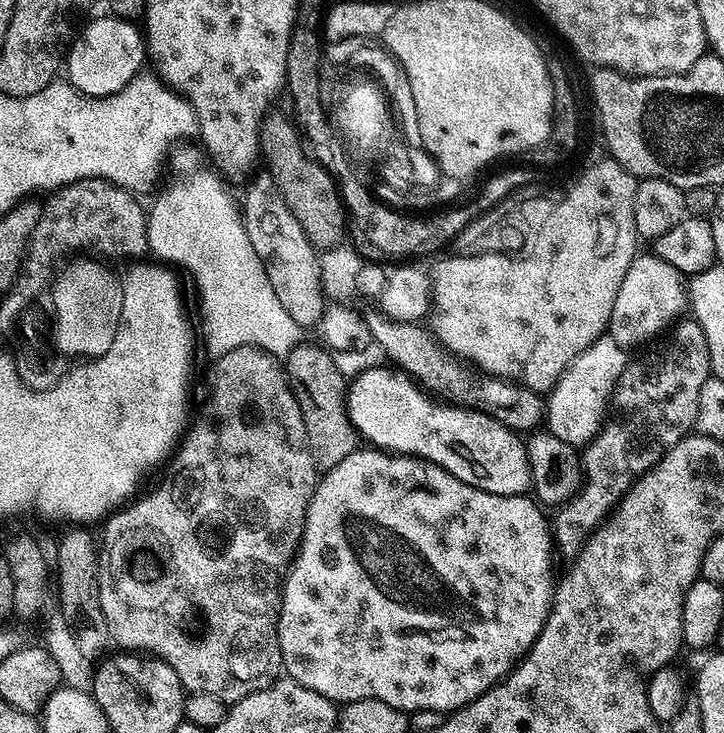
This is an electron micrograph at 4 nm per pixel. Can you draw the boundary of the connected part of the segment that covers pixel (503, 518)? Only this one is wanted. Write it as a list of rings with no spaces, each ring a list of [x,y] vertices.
[[[364,446],[364,449],[362,448],[363,447],[359,450],[352,451],[350,454],[346,455],[346,458],[342,458],[333,468],[327,469],[327,471],[319,477],[316,489],[312,495],[312,501],[308,507],[306,522],[304,523],[304,536],[300,540],[300,547],[297,551],[296,559],[293,560],[292,567],[288,570],[288,575],[284,577],[282,595],[280,597],[278,642],[280,643],[282,658],[284,659],[283,671],[287,673],[291,679],[298,681],[302,686],[306,686],[310,690],[314,690],[318,694],[330,698],[334,702],[339,702],[341,705],[346,705],[350,703],[351,700],[378,698],[382,702],[390,702],[390,706],[401,708],[402,711],[409,714],[417,712],[418,710],[438,710],[445,714],[451,714],[455,712],[456,709],[463,708],[464,705],[470,703],[471,700],[478,699],[479,696],[488,691],[492,685],[500,683],[500,681],[523,660],[524,655],[532,649],[533,642],[538,638],[538,634],[546,622],[548,612],[552,608],[554,599],[554,579],[552,580],[554,541],[549,517],[547,520],[547,518],[544,517],[545,509],[541,507],[535,499],[529,498],[527,495],[503,496],[502,494],[490,494],[486,490],[478,490],[474,486],[470,486],[466,482],[454,478],[454,474],[442,470],[437,464],[428,463],[427,460],[377,450],[372,446]]]

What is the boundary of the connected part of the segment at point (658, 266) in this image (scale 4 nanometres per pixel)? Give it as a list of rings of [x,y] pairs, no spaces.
[[[638,254],[630,262],[630,270],[626,270],[626,278],[622,278],[622,286],[618,286],[618,298],[614,298],[614,310],[610,310],[610,322],[608,323],[607,335],[612,336],[614,342],[618,342],[618,346],[625,350],[633,350],[632,348],[638,347],[639,344],[644,344],[647,340],[654,339],[659,332],[661,332],[661,334],[667,333],[669,329],[681,319],[682,313],[680,313],[680,311],[682,311],[683,308],[685,311],[686,308],[686,277],[684,273],[674,270],[674,266],[670,266],[670,262],[662,262],[662,260],[654,254],[647,255],[648,256]]]

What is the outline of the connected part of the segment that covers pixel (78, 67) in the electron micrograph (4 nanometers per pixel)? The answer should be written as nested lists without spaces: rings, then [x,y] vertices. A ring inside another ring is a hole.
[[[104,14],[77,33],[69,45],[64,70],[67,83],[84,96],[104,97],[124,88],[143,69],[144,60],[146,62],[146,40],[139,25]]]

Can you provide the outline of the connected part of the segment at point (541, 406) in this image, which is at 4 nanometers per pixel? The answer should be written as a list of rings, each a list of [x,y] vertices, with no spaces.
[[[379,310],[365,311],[363,318],[366,326],[370,326],[375,347],[380,347],[392,359],[389,361],[395,367],[401,372],[407,372],[417,384],[441,401],[472,408],[475,412],[485,412],[517,434],[531,433],[545,423],[546,400],[537,389],[527,388],[523,382],[505,380],[502,376],[491,374],[476,374],[473,380],[468,380],[469,365],[463,359],[454,358],[453,353],[429,329],[428,333],[423,328],[423,323],[395,320]]]

